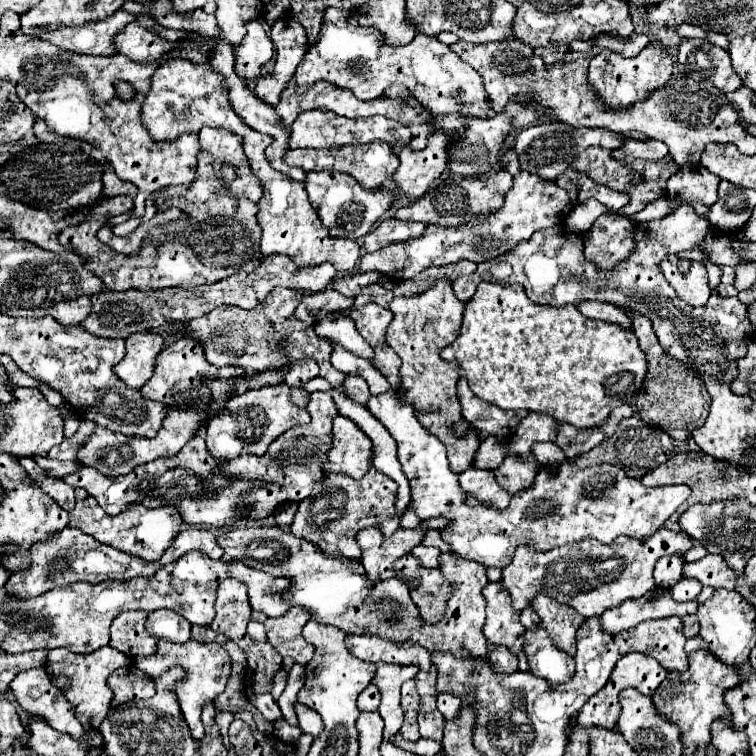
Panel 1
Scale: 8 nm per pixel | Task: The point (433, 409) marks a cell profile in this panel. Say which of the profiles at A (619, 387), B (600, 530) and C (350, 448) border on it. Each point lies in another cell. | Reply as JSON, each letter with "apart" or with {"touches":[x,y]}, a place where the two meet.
{"A":{"touches":[453,341]},"B":{"touches":[428,431]},"C":"apart"}

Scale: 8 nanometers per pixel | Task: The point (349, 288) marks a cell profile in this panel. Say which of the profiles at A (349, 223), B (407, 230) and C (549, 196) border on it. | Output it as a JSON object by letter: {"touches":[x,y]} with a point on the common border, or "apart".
{"A":"apart","B":"apart","C":{"touches":[375,271]}}

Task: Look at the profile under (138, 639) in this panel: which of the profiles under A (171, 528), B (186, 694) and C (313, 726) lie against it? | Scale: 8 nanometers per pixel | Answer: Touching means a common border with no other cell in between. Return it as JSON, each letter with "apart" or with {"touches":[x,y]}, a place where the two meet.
{"A":"apart","B":{"touches":[151,654]},"C":"apart"}

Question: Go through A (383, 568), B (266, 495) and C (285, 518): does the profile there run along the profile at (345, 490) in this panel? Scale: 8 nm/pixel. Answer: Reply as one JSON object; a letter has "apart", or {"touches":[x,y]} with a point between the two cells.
{"A":{"touches":[378,528]},"B":{"touches":[312,489]},"C":{"touches":[294,515]}}

